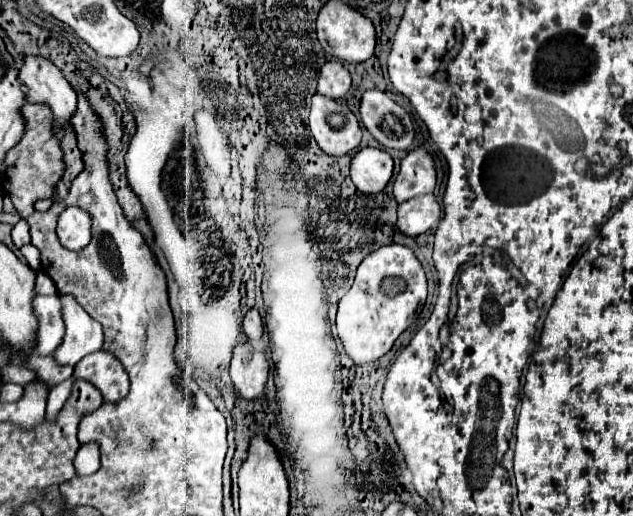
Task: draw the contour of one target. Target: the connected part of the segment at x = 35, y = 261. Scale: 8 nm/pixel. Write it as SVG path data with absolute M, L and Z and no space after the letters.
M26 244L26 246L22 246L22 248L20 248L20 252L22 252L22 256L26 258L26 262L30 264L30 268L34 268L34 270L39 269L40 251L36 248L36 246Z

